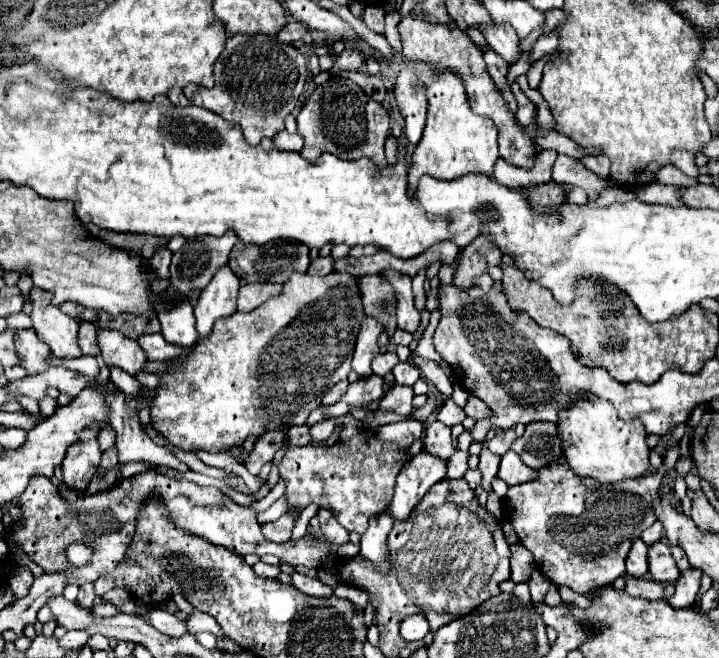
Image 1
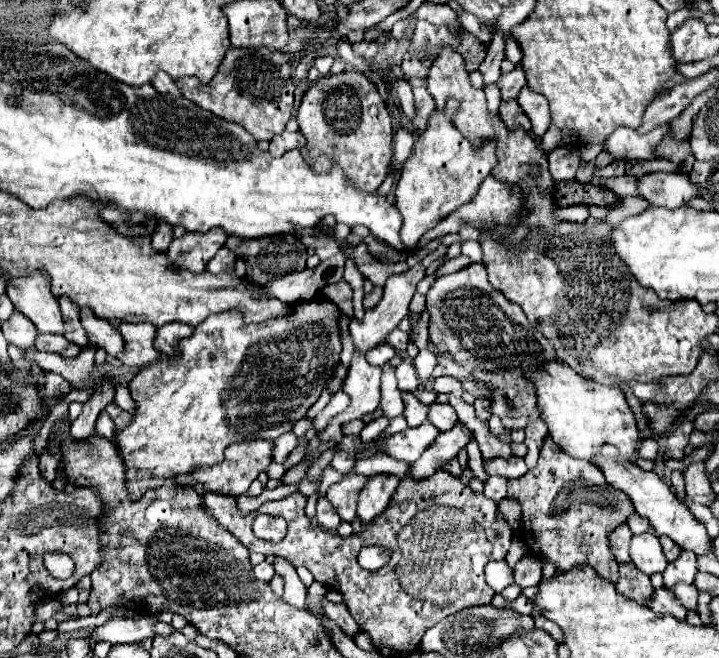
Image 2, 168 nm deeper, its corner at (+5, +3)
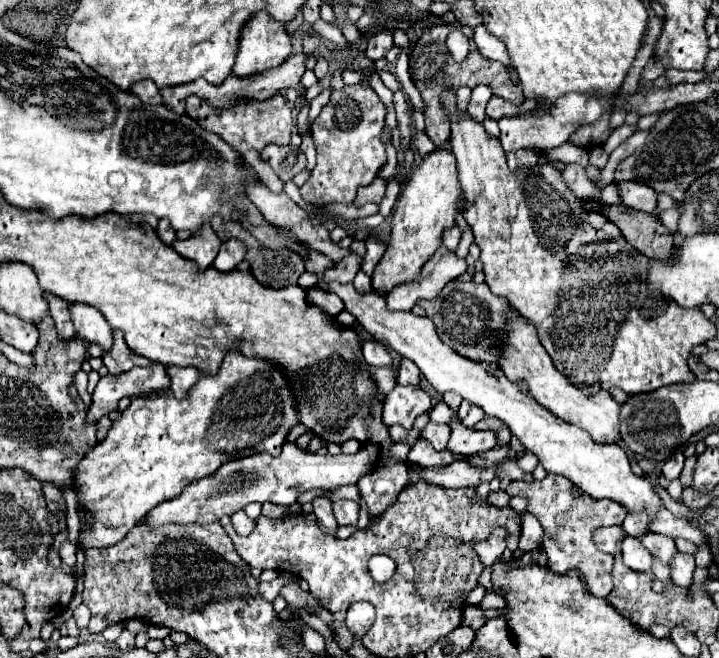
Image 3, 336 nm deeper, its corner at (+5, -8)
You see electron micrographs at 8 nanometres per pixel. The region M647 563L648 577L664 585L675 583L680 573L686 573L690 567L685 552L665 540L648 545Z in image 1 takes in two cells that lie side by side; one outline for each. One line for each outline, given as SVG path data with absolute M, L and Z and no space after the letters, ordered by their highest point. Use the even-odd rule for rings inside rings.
M665 540L648 545L647 563L648 577L655 582L665 585L675 583L679 578L679 568L671 554L670 545Z
M670 545L670 549L680 573L686 573L690 565L685 552L679 546Z

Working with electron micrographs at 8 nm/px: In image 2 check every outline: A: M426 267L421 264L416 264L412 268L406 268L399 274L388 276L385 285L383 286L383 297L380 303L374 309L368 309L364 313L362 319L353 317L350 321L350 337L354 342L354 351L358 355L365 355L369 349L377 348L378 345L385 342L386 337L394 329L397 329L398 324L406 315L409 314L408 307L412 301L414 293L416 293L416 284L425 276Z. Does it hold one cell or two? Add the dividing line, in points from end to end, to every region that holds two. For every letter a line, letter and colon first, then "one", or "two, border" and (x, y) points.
A: one

